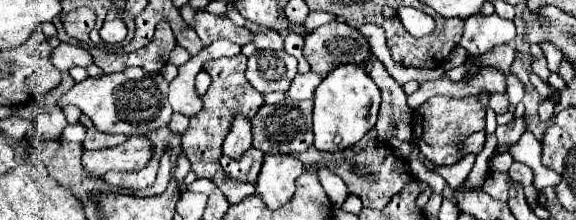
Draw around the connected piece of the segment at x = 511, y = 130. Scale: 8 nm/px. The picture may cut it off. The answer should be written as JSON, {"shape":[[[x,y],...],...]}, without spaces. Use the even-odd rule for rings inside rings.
{"shape":[[[523,117],[514,118],[506,125],[498,125],[495,132],[499,132],[499,143],[493,155],[507,151],[507,149],[509,149],[509,145],[516,143],[520,139],[521,133],[525,130],[526,124]],[[499,128],[501,128],[501,132],[499,132]]]}

